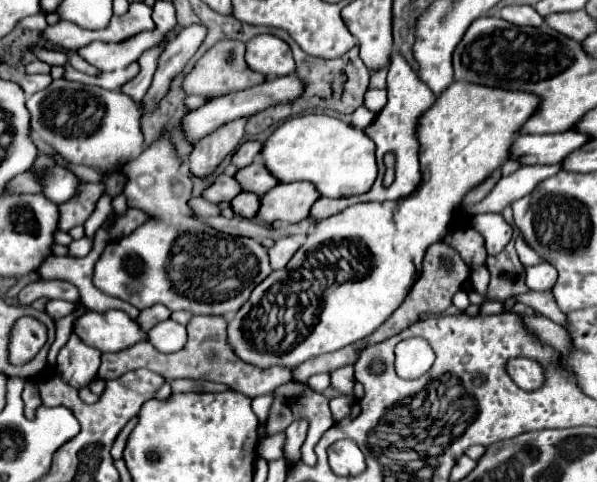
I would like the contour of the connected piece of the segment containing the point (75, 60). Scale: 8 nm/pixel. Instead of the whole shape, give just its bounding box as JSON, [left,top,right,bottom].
[69,52,99,75]

